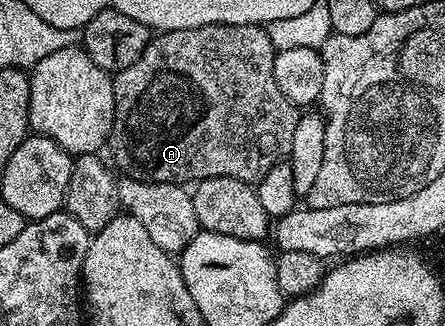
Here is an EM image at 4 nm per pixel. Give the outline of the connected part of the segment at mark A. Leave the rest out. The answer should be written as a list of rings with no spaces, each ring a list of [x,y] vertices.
[[[213,22],[209,26],[185,28],[184,30],[164,30],[156,33],[148,41],[145,52],[141,52],[141,56],[137,56],[137,60],[133,60],[133,64],[129,64],[129,68],[118,71],[113,78],[115,119],[109,139],[109,151],[111,150],[112,156],[115,157],[114,165],[120,171],[123,169],[122,173],[126,177],[143,178],[146,182],[191,184],[200,178],[236,178],[242,182],[258,184],[265,176],[265,172],[269,172],[269,168],[273,168],[290,155],[293,132],[297,129],[301,117],[300,111],[281,93],[281,88],[277,88],[277,80],[273,76],[273,60],[276,53],[277,51],[262,25],[237,24],[230,26]]]

